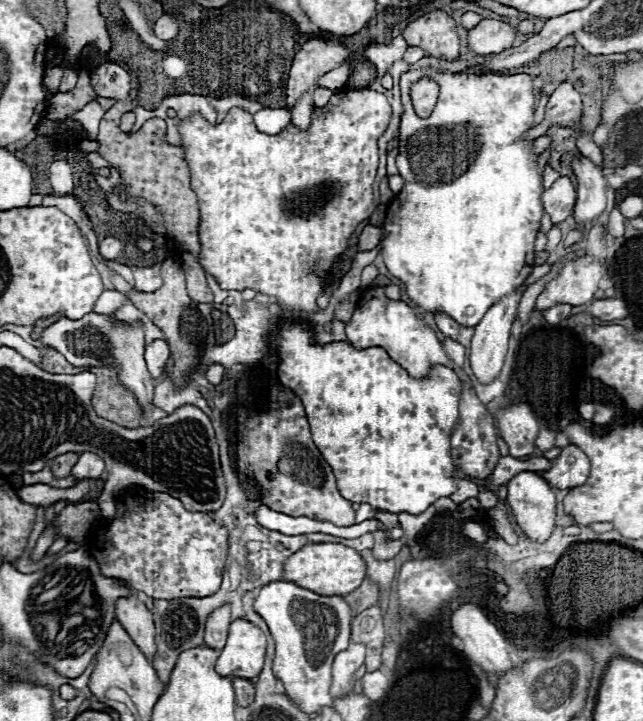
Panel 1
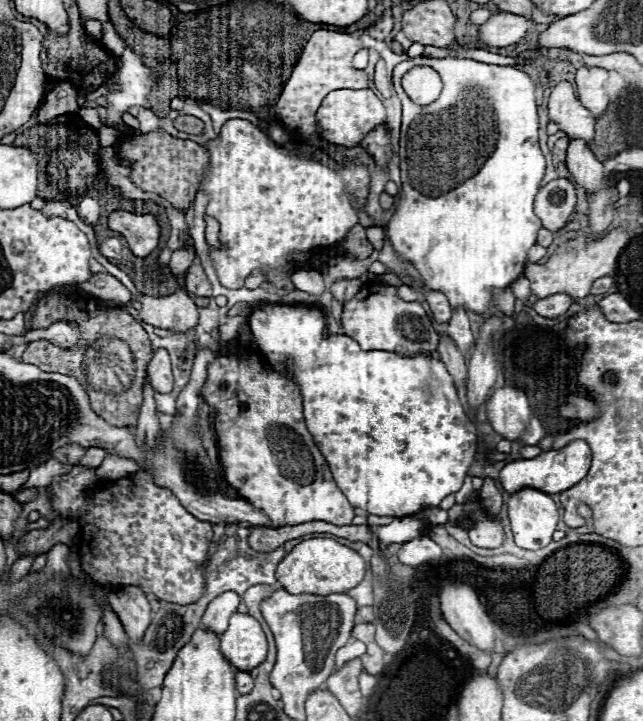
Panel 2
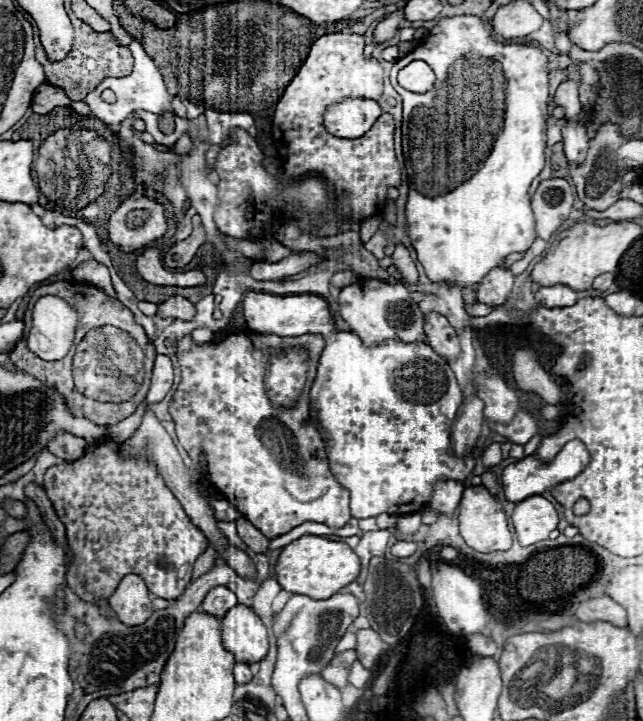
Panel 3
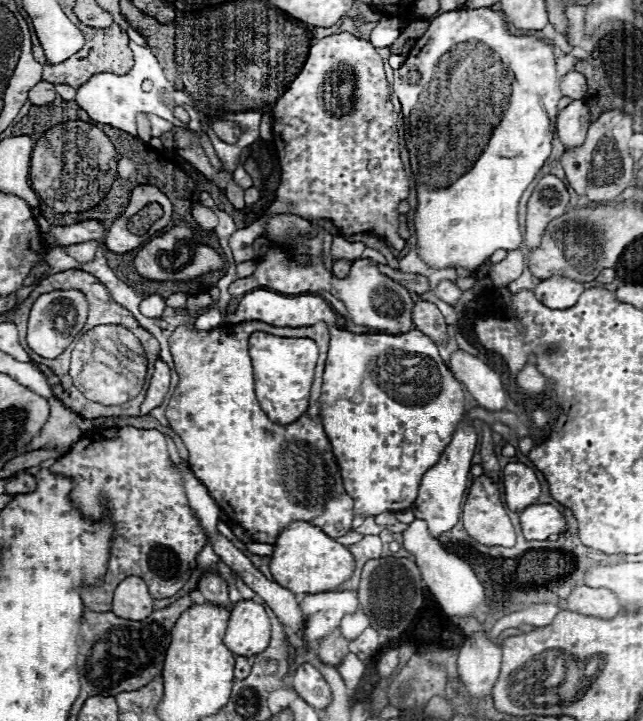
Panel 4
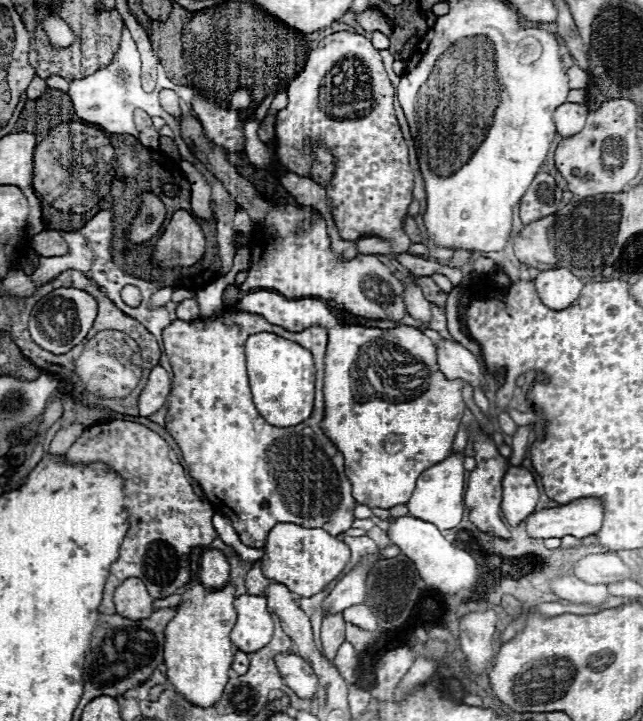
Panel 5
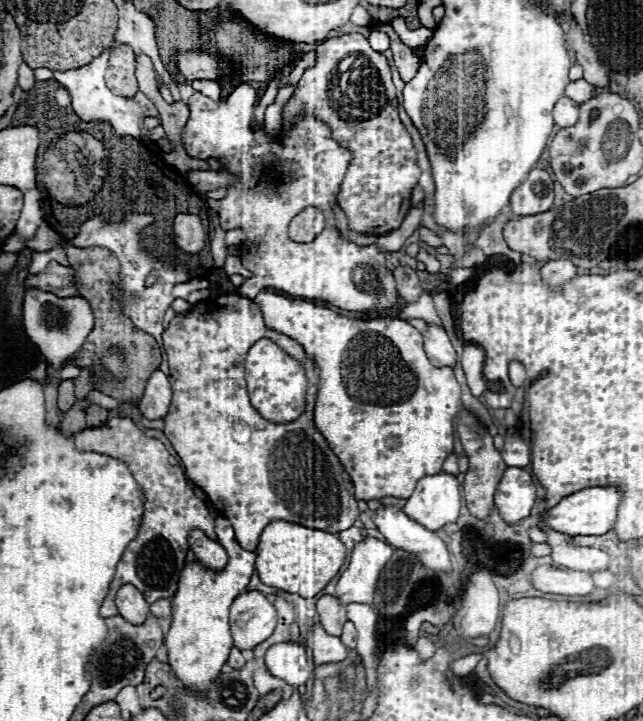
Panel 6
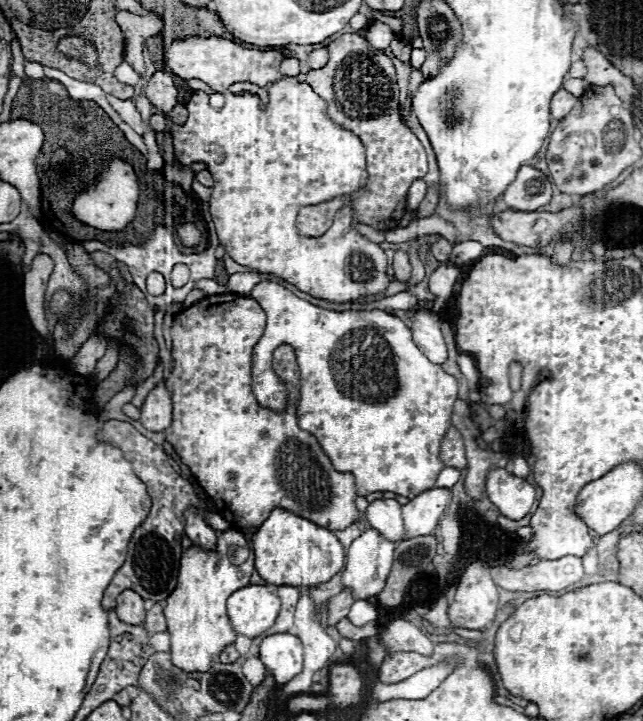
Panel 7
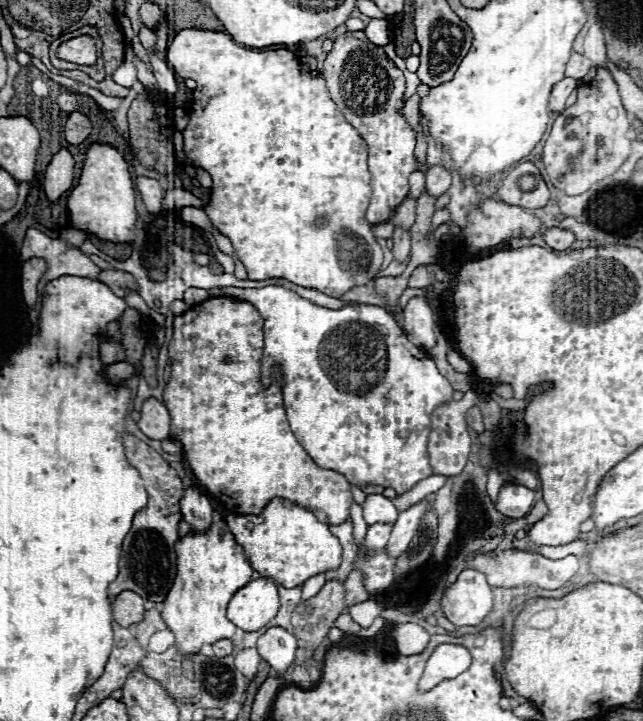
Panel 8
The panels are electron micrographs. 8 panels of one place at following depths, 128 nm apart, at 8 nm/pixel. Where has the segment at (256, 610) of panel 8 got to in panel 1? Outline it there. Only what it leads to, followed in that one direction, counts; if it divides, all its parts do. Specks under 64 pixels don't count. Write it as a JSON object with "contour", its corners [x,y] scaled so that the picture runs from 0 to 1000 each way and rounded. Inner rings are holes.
{"contour":[[[361,860],[355,890],[336,918],[336,932],[355,940],[398,940],[407,932],[411,907],[411,877],[383,860]]]}

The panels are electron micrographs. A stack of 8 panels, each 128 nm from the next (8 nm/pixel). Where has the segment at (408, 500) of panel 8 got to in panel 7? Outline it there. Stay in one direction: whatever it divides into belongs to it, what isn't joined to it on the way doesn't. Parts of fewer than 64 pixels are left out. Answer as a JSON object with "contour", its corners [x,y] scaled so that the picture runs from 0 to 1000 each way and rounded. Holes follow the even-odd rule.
{"contour":[[[694,646],[694,649],[684,655],[684,660],[681,660],[681,666],[678,666],[675,674],[678,674],[678,677],[703,677],[703,674],[712,669],[712,663],[715,663],[715,652]]]}

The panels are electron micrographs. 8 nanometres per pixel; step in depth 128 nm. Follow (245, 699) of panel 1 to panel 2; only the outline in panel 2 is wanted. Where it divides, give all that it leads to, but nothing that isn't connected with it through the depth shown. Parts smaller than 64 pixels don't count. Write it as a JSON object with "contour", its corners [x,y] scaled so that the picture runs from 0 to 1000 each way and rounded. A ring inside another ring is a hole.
{"contour":[[[367,932],[367,954],[373,963],[389,963],[395,954],[395,940],[389,932]]]}

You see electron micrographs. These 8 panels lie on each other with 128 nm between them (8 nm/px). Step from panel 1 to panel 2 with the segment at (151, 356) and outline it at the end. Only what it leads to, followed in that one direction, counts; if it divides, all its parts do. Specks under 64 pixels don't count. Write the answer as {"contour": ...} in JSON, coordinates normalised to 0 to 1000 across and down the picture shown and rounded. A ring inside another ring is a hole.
{"contour":[[[246,483],[236,488],[236,499],[227,510],[230,516],[230,527],[240,535],[243,544],[264,544],[267,541],[267,513],[264,513],[264,494],[255,483]]]}

